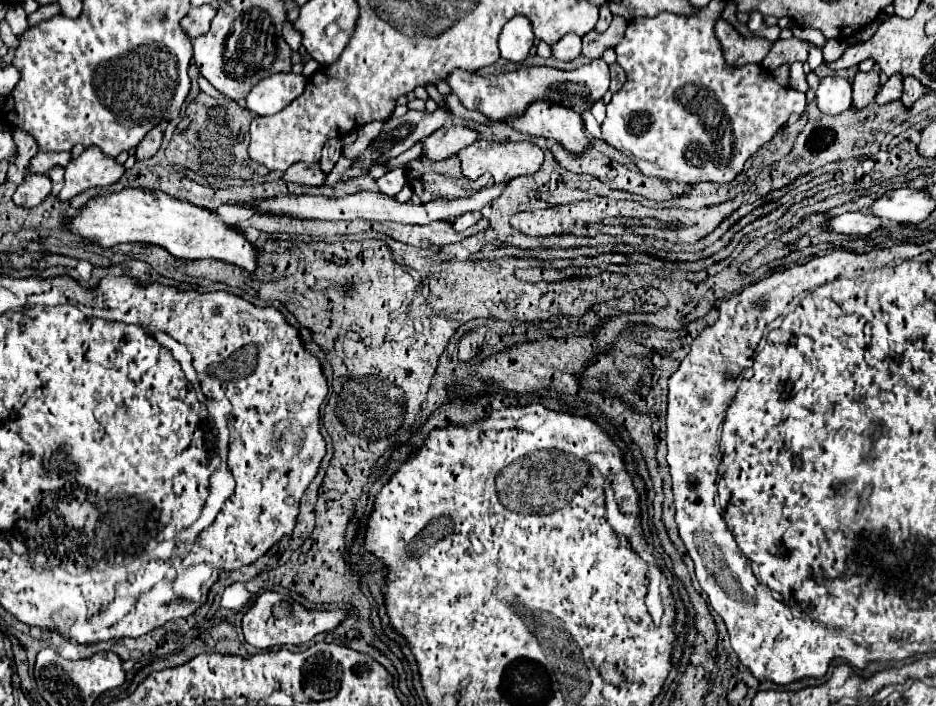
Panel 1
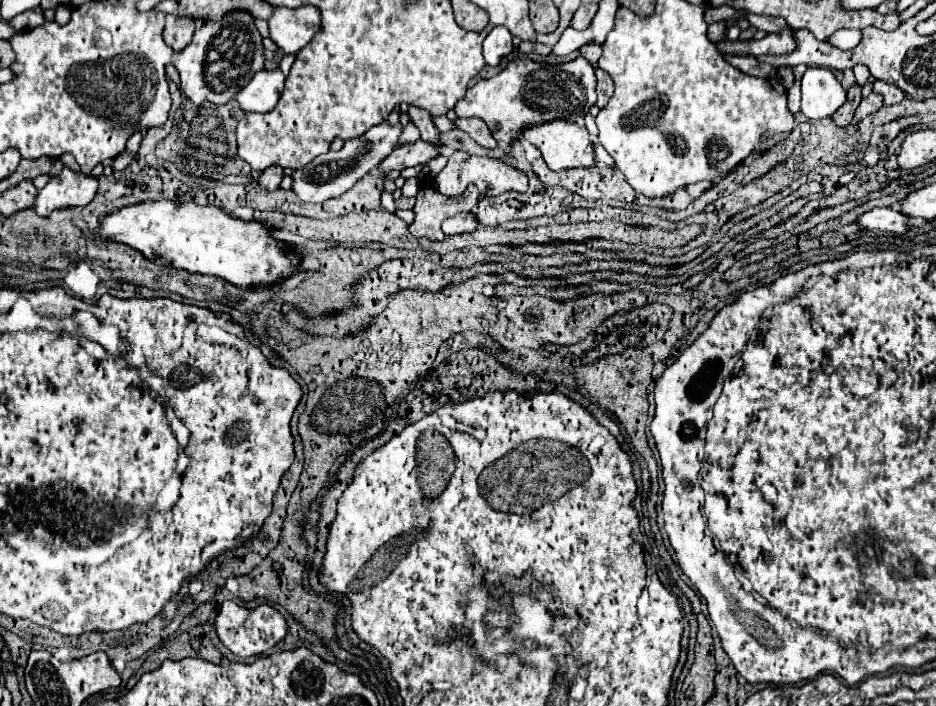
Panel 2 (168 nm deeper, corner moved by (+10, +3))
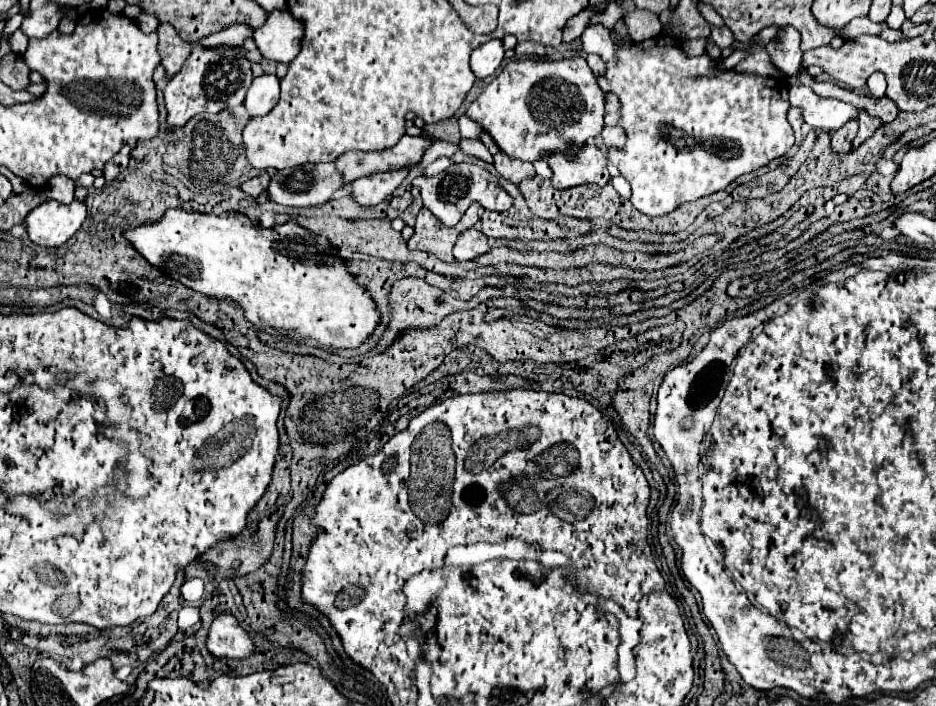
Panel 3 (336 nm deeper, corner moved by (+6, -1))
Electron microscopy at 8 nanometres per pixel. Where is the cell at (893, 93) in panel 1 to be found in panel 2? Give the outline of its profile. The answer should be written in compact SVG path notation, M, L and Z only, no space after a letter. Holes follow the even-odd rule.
M869 93L867 97L863 97L861 105L857 107L855 117L853 117L853 123L855 123L855 121L861 121L861 119L867 117L869 113L875 113L881 105L883 105L883 95L881 95L881 93Z

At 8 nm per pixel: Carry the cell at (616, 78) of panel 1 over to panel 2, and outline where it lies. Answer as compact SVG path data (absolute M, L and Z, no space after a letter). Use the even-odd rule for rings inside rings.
M597 69L597 105L607 105L609 97L613 95L613 79L603 71L603 69Z

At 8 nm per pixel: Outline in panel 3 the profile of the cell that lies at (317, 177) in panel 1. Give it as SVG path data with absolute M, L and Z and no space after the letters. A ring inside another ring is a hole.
M263 171L259 177L253 177L253 179L245 181L245 183L241 183L239 189L243 193L247 193L249 197L257 197L257 195L263 193L263 189L267 189L267 181L269 181L269 175Z

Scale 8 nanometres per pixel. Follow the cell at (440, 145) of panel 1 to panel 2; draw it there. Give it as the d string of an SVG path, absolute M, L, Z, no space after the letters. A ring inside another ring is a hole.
M415 141L415 143L405 143L399 145L387 159L381 161L381 165L377 167L381 173L387 173L391 169L405 169L405 167L415 167L415 165L427 165L431 159L441 155L441 147L437 143L429 143L429 141Z

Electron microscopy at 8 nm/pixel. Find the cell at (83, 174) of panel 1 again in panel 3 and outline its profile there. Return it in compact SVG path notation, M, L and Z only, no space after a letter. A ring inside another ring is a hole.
M45 201L27 215L25 229L35 245L61 247L79 231L85 217L87 207L81 201L73 201L71 205Z

